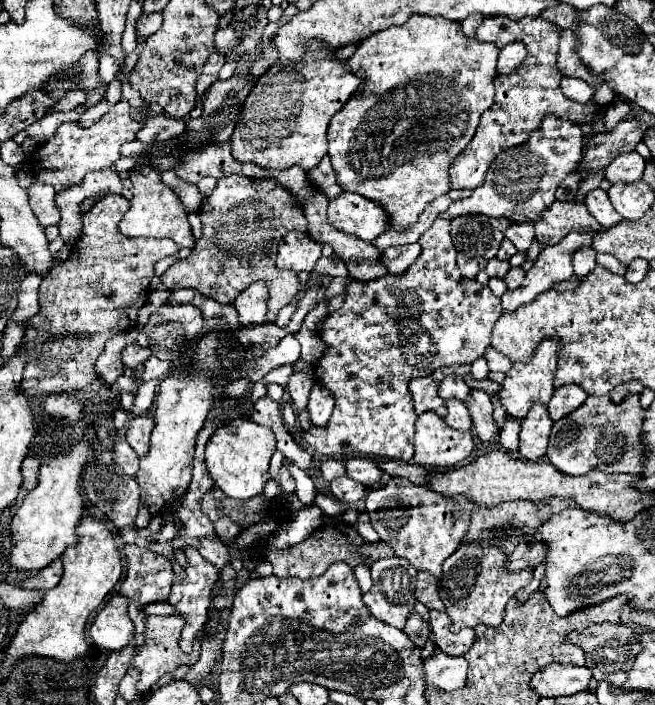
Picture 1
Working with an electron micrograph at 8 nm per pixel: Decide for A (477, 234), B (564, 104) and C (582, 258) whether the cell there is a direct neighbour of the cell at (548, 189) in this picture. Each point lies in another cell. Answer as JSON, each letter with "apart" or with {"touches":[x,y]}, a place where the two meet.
{"A":{"touches":[483,215]},"B":{"touches":[527,139]},"C":"apart"}

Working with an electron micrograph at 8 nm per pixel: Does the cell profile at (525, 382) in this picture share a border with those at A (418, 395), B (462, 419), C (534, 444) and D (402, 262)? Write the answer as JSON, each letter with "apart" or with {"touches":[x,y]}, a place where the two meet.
{"A":"apart","B":"apart","C":{"touches":[531,407]},"D":"apart"}

